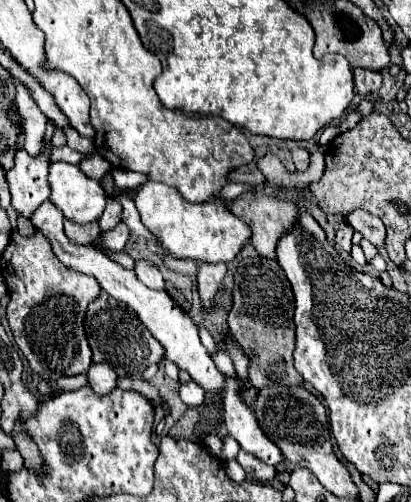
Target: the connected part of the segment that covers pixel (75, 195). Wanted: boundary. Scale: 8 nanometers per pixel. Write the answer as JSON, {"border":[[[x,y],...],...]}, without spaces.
{"border":[[[58,161],[58,163],[52,163],[50,165],[50,171],[48,171],[48,183],[50,183],[50,201],[64,213],[64,217],[68,221],[74,221],[74,223],[90,223],[90,221],[98,221],[102,211],[104,211],[104,205],[106,205],[106,193],[102,189],[102,185],[96,181],[96,179],[90,179],[86,177],[78,165],[72,165],[72,163],[66,163],[66,161]]]}

